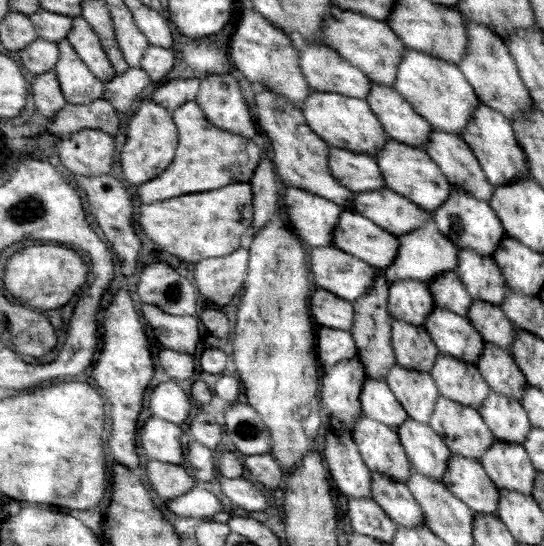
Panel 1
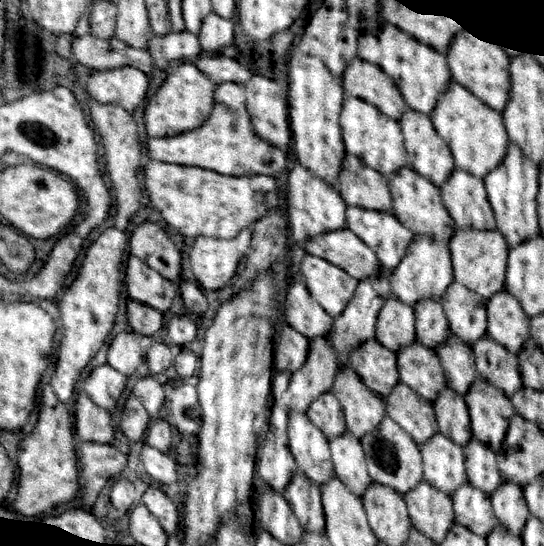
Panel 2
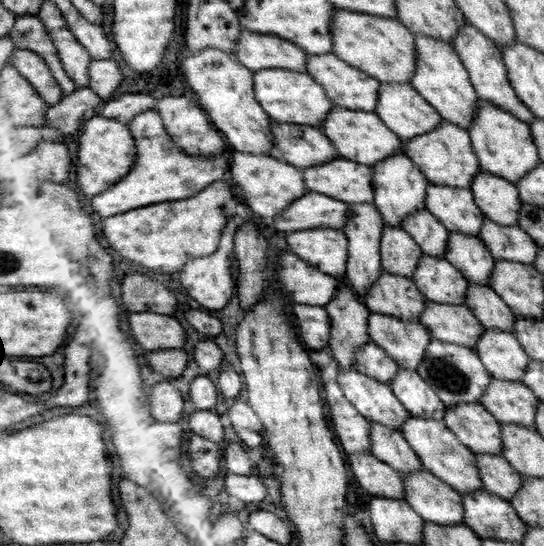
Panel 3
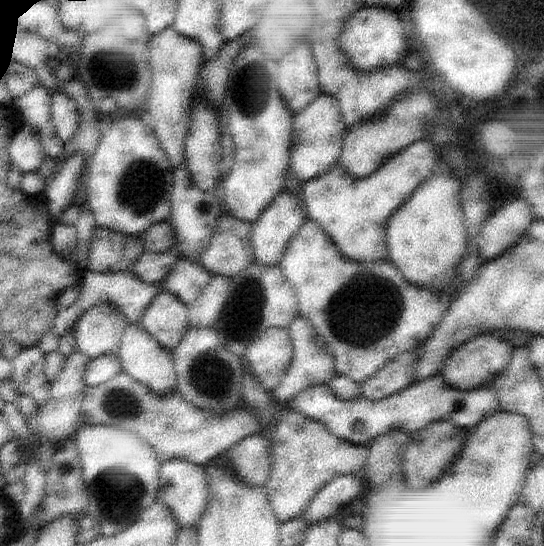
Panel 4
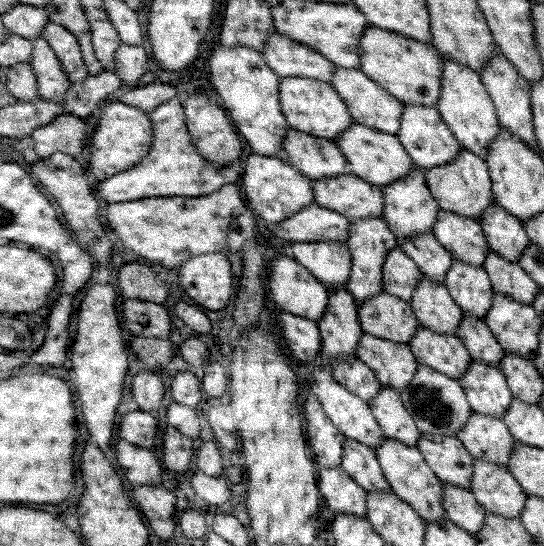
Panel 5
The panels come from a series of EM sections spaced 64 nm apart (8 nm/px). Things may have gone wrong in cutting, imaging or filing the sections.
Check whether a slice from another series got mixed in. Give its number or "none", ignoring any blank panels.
4

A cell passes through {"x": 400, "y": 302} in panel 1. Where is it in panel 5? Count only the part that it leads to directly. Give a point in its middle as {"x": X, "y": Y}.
{"x": 401, "y": 276}

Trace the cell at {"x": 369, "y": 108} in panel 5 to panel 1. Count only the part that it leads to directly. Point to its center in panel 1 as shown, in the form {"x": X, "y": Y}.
{"x": 402, "y": 122}

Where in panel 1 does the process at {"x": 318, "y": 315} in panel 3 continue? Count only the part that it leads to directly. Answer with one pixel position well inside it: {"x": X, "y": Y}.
{"x": 335, "y": 346}

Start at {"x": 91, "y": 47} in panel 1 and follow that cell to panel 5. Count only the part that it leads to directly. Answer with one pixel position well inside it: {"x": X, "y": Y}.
{"x": 66, "y": 45}

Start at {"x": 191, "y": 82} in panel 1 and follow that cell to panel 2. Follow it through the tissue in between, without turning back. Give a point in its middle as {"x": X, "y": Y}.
{"x": 220, "y": 70}

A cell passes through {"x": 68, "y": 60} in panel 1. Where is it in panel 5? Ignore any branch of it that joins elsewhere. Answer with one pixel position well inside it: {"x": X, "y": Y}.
{"x": 53, "y": 82}

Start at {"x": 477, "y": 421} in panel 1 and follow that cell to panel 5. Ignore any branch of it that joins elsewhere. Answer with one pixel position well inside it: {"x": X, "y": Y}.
{"x": 438, "y": 404}

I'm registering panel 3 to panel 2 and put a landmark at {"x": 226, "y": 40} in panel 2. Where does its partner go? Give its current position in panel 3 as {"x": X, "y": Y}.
{"x": 124, "y": 77}

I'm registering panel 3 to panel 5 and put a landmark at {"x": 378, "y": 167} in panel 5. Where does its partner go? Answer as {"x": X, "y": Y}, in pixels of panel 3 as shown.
{"x": 358, "y": 145}

